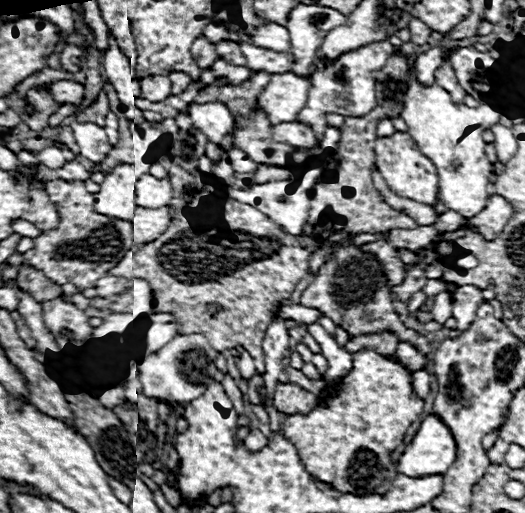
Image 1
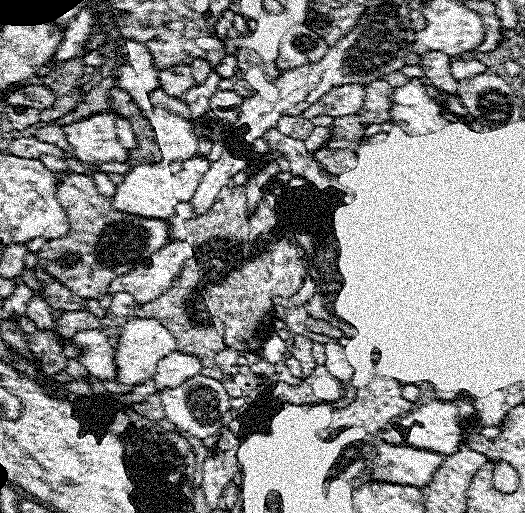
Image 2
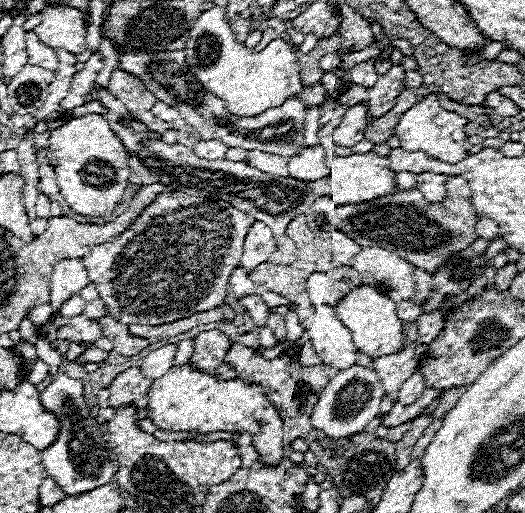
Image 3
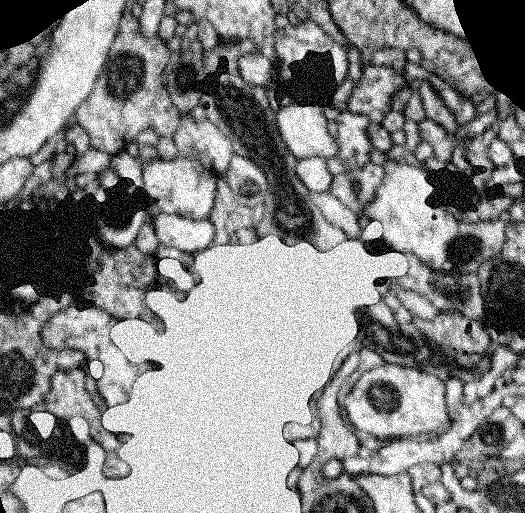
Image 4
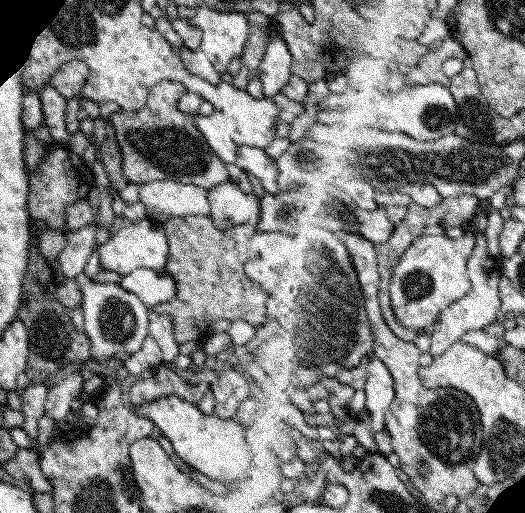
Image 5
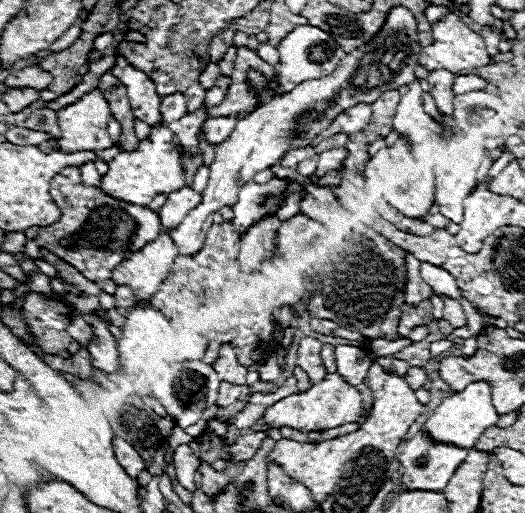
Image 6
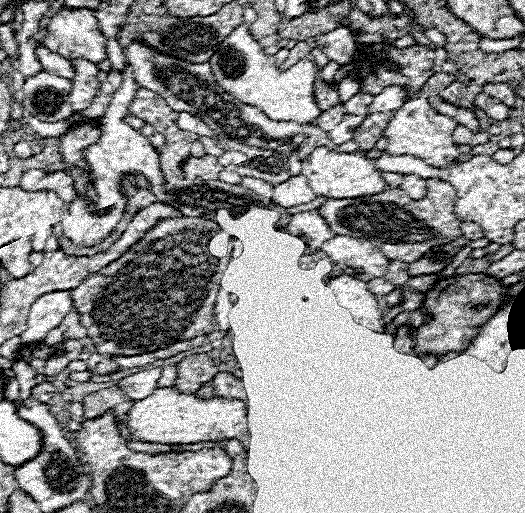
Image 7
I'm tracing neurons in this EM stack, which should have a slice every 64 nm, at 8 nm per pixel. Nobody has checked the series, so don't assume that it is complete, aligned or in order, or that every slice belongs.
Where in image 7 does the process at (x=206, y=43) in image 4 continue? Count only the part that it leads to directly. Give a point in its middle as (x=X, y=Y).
(x=470, y=230)

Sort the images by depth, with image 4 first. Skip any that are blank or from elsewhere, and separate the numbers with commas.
4, 3, 7, 5, 6, 2, 1

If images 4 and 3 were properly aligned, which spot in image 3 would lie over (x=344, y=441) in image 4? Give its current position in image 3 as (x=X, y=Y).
(x=60, y=230)

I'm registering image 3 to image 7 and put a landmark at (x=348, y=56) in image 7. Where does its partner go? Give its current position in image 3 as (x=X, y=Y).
(x=326, y=31)

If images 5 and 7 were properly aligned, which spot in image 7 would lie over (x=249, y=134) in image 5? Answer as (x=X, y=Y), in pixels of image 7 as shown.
(x=321, y=178)

